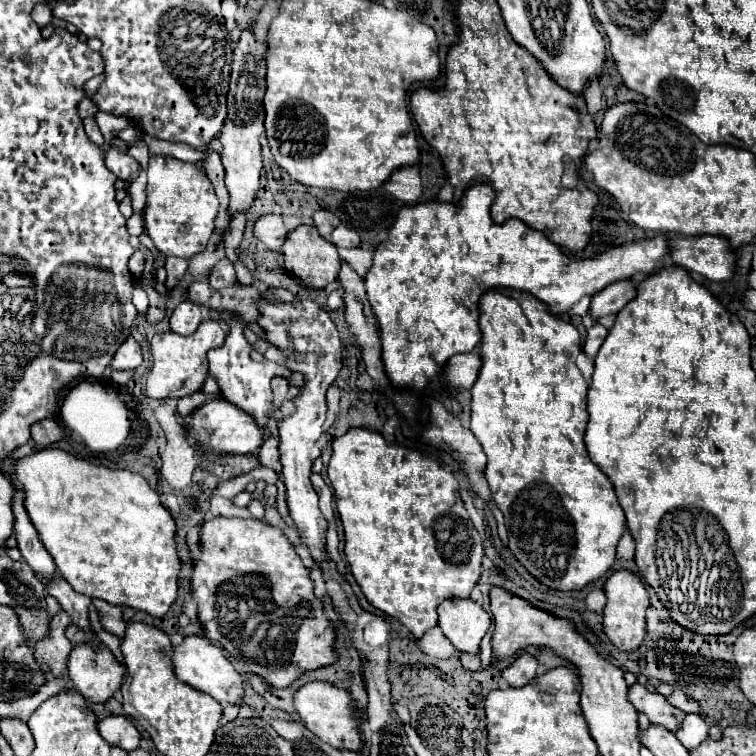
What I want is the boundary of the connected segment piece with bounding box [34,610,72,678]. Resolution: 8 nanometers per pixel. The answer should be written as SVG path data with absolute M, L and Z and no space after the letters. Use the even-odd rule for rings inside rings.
M60 610L54 618L52 618L52 630L50 636L40 640L34 648L34 656L36 660L48 668L48 672L56 678L60 678L66 672L66 662L68 662L68 654L72 650L70 640L64 636L64 628L70 624L68 614L64 614L64 610Z

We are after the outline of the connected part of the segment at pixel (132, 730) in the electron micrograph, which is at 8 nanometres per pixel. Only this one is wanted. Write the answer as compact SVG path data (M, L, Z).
M106 716L98 722L100 736L110 744L122 750L134 750L140 744L140 732L124 716Z

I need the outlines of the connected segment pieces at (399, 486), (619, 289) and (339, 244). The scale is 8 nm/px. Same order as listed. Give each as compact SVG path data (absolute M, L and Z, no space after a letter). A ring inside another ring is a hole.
M350 428L332 442L328 480L334 488L336 510L344 528L344 556L366 600L402 622L416 638L422 638L428 628L438 624L436 608L440 602L446 598L468 598L480 578L484 546L458 496L458 480L454 474L442 470L436 458L388 444L382 434L368 432L366 428ZM444 516L452 520L436 522Z
M632 280L606 286L604 290L600 290L600 294L592 296L590 316L598 320L606 314L618 314L618 310L622 310L634 298L634 294L636 294L636 286Z
M340 224L332 232L332 244L336 248L356 248L356 246L360 246L360 238L358 238L358 234L354 230Z

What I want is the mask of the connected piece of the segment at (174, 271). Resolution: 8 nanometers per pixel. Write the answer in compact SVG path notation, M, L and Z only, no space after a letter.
M166 258L164 268L166 268L166 274L168 274L164 286L166 286L166 290L174 290L178 286L178 282L182 280L186 268L188 268L188 260L184 260L184 258Z

